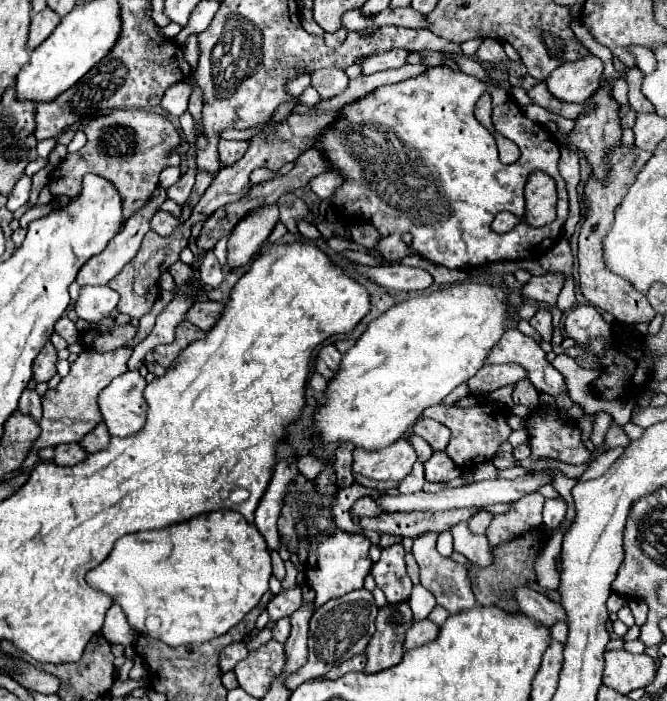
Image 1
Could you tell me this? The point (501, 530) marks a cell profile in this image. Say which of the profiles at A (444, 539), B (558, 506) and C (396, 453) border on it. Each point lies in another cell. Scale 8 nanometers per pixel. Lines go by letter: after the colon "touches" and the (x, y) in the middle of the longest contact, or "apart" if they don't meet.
A: apart
B: touches (542, 513)
C: apart

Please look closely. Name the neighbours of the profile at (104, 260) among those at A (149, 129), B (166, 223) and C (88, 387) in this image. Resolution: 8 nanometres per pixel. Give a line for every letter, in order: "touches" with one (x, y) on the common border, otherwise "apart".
A: touches (141, 206)
B: touches (151, 218)
C: apart

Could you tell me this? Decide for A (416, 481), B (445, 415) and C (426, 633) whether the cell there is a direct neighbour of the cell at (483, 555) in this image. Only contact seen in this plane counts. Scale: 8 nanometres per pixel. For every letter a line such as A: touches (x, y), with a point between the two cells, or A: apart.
A: apart
B: apart
C: apart

